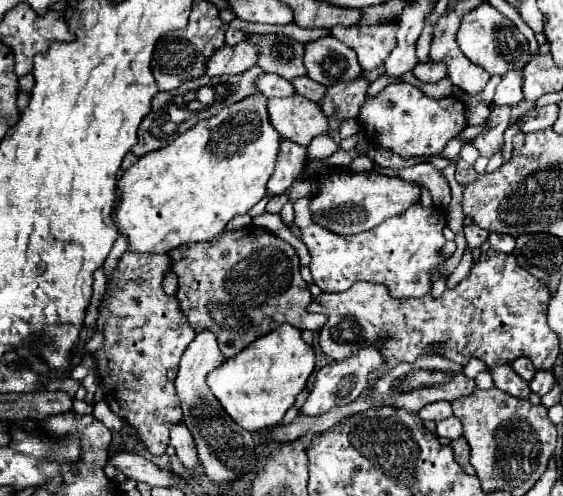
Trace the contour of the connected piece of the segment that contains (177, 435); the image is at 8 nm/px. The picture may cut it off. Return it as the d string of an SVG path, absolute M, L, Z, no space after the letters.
M182 423L172 427L172 431L170 431L170 445L176 449L176 455L178 455L180 463L186 469L196 469L196 465L198 465L196 445L194 445L194 439L192 439L190 431Z

